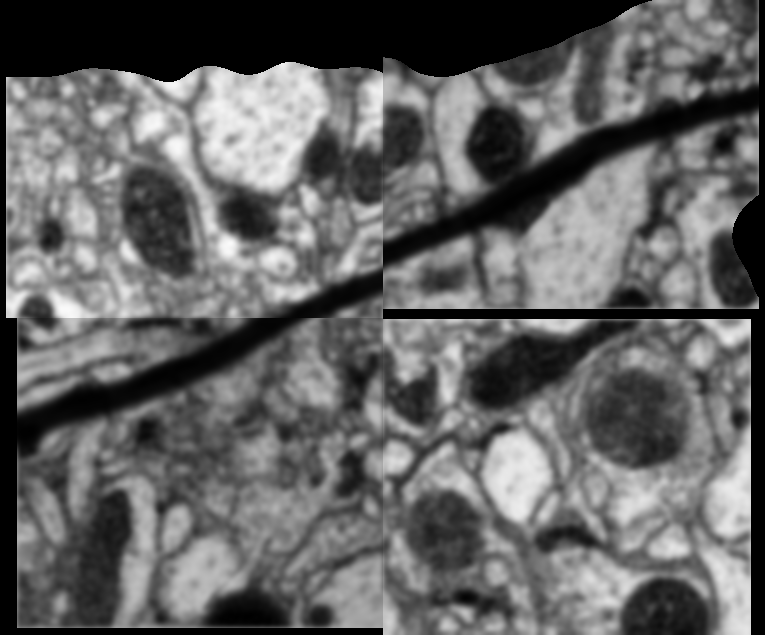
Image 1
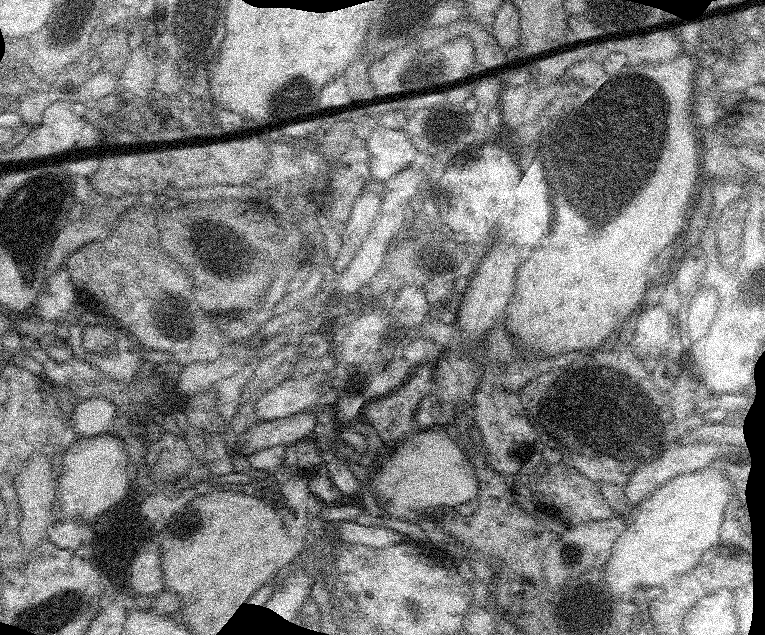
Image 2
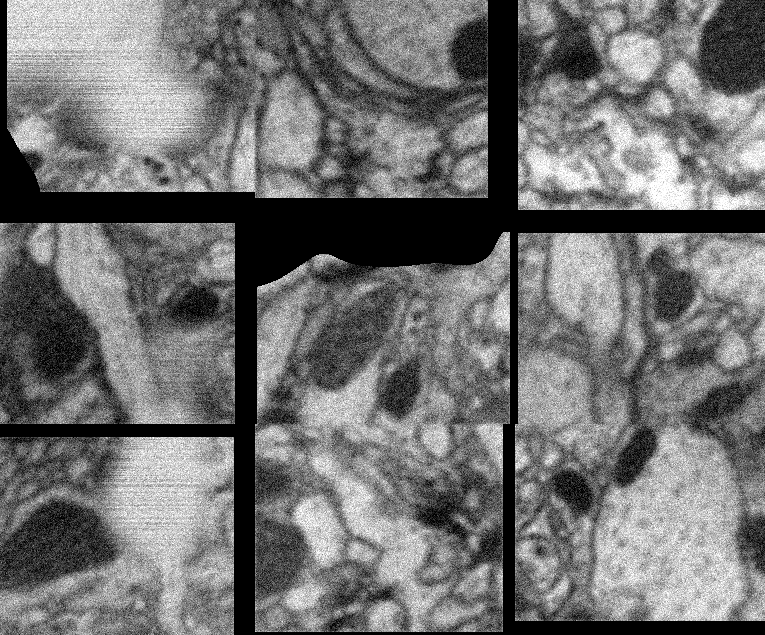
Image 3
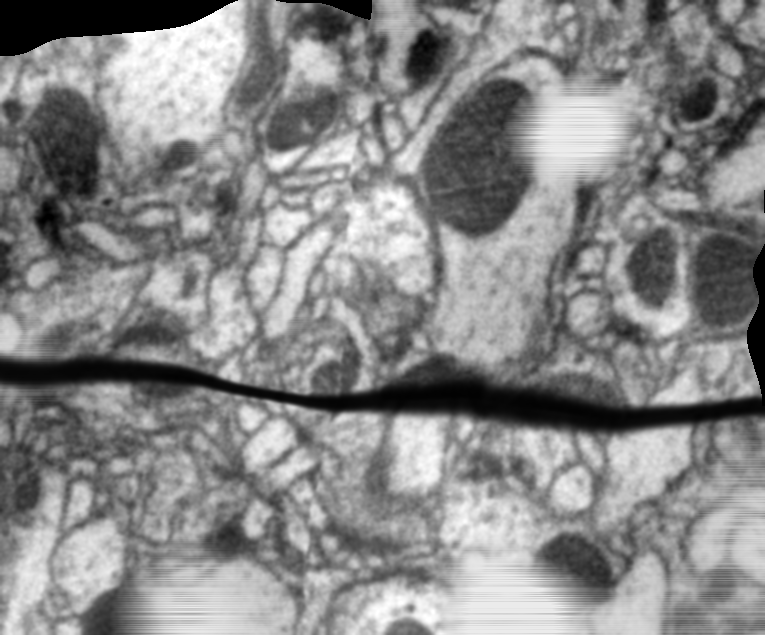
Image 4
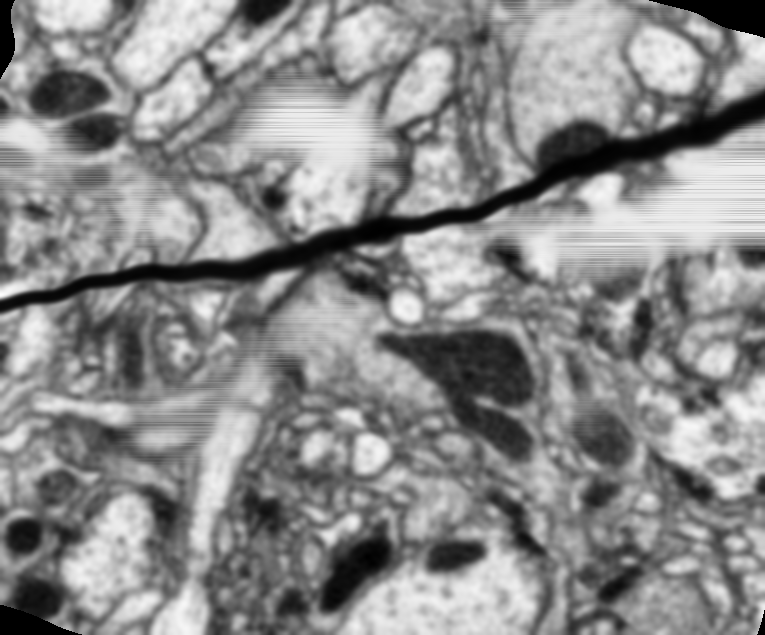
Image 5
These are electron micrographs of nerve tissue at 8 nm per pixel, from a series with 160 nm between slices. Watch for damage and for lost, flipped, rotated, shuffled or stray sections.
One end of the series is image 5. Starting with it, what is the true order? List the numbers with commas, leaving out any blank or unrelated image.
5, 3, 2, 4, 1

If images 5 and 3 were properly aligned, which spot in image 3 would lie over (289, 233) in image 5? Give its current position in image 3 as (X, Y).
(565, 323)

